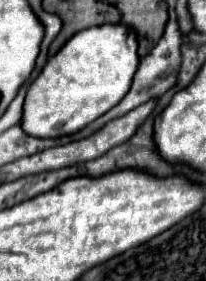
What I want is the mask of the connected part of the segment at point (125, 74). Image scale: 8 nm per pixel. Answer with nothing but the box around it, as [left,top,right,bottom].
[22,24,138,138]

